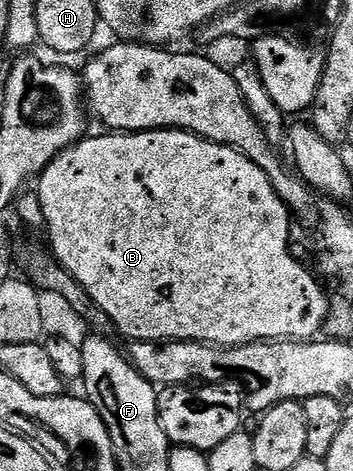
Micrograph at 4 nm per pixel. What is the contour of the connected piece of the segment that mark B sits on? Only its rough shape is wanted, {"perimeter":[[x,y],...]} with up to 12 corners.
{"perimeter":[[100,132],[39,175],[133,342],[312,340],[329,295],[242,152]]}

